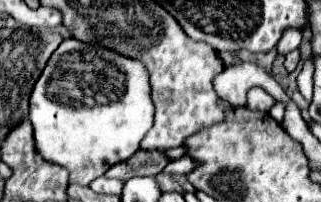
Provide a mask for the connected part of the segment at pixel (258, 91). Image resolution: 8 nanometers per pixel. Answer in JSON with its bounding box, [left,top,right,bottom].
[246,88,274,112]

